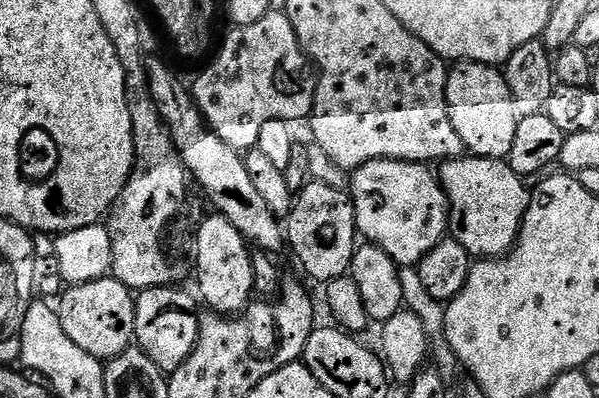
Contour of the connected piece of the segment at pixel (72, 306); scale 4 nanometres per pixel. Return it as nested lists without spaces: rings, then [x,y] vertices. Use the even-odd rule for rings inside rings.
[[[107,277],[98,280],[90,280],[86,284],[68,286],[59,295],[58,313],[62,320],[62,328],[66,328],[66,336],[82,348],[82,352],[90,352],[90,356],[101,360],[117,358],[122,352],[126,352],[132,345],[136,336],[136,325],[134,316],[136,315],[136,299],[133,291],[126,288],[117,278]]]

